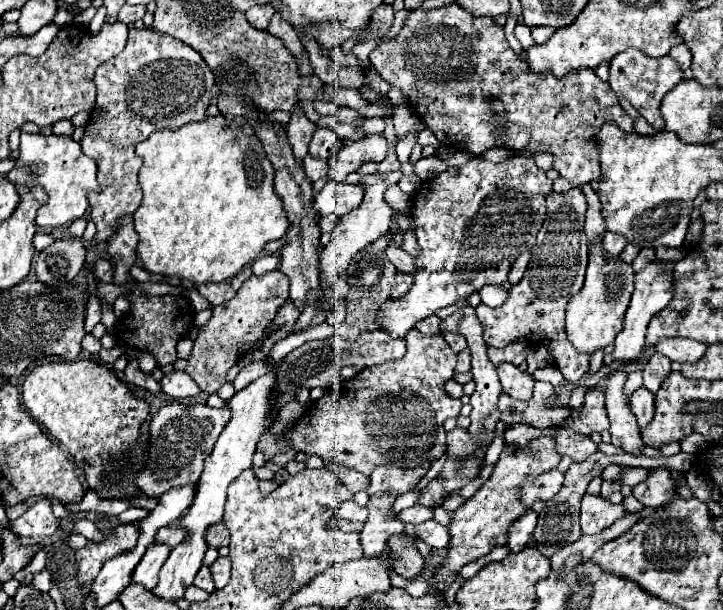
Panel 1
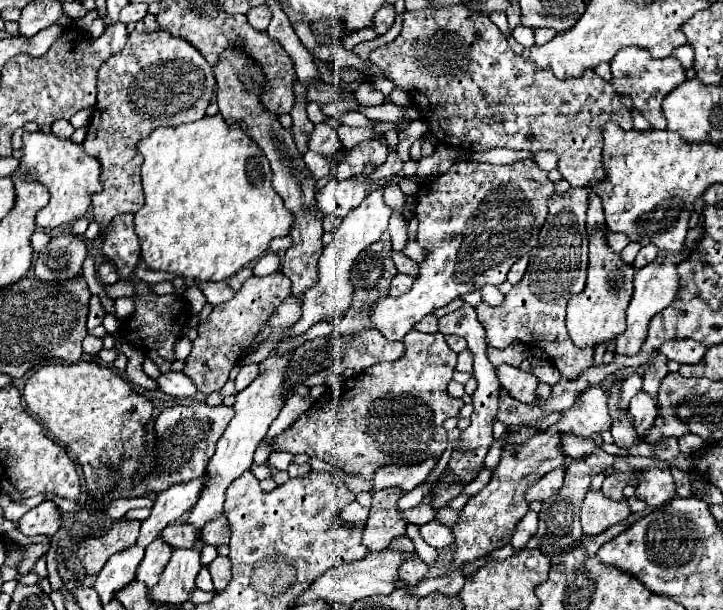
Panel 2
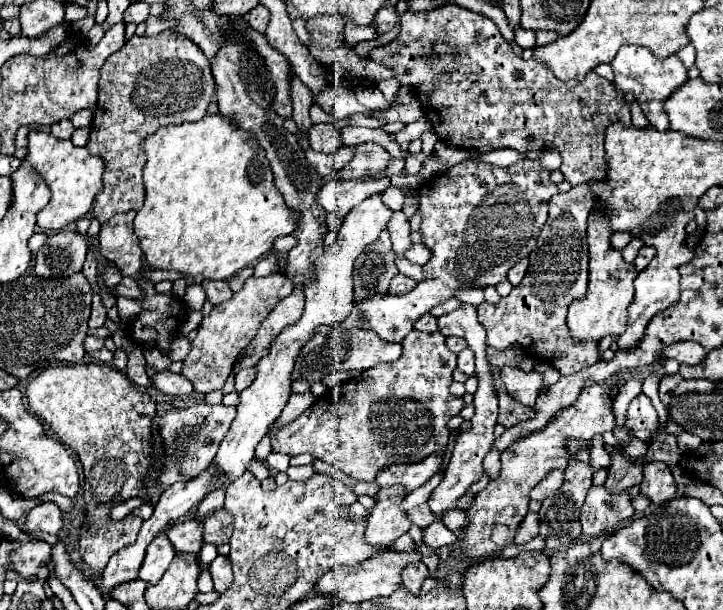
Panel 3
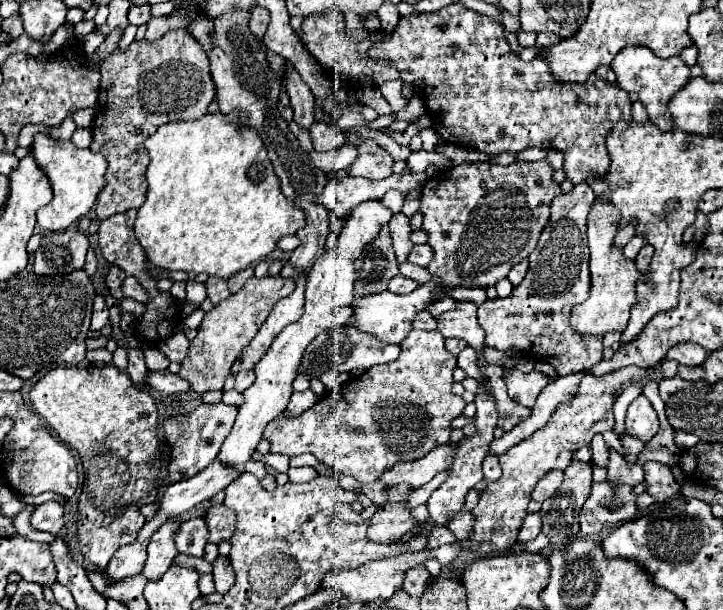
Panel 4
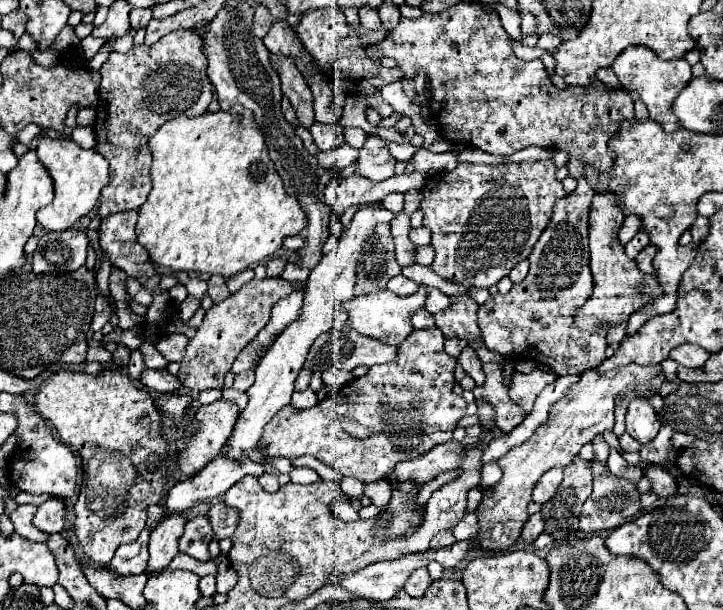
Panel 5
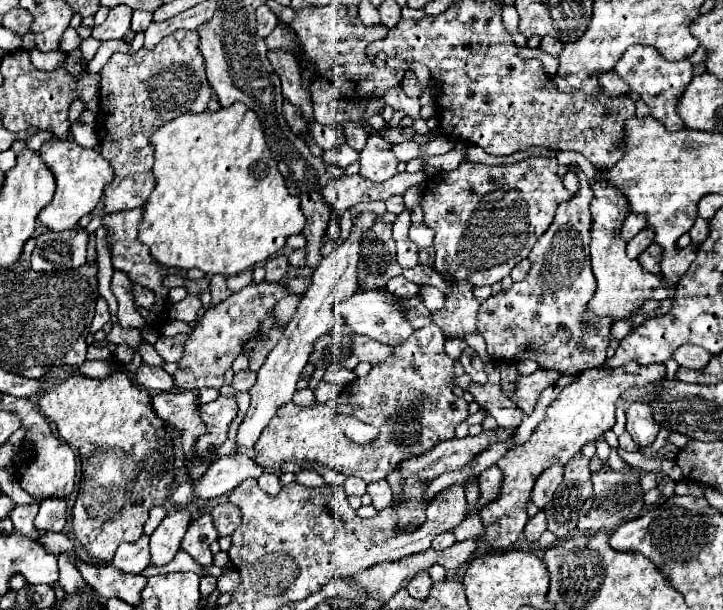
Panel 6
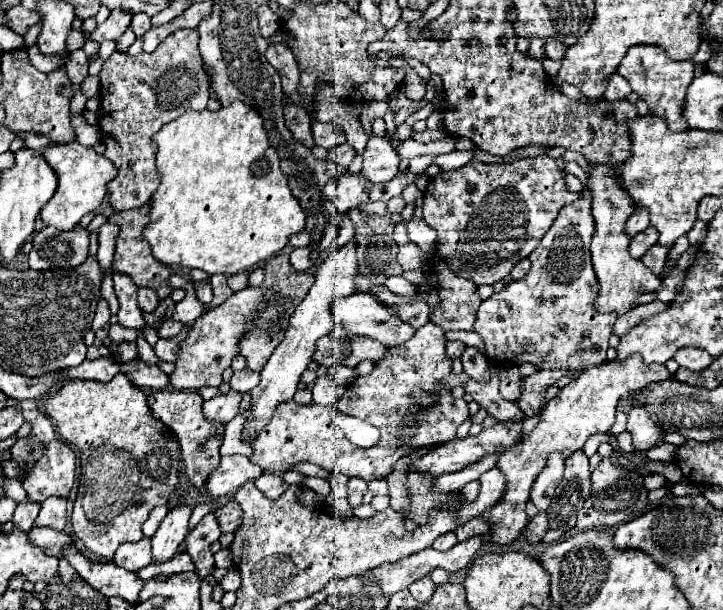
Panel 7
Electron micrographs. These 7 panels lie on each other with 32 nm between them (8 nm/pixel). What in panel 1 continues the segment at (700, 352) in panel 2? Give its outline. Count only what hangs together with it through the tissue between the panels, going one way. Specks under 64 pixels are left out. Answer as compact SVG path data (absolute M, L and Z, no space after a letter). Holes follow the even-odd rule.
M664 338L660 340L660 344L656 344L654 350L670 358L672 362L684 364L684 362L698 362L704 356L706 346L690 338Z

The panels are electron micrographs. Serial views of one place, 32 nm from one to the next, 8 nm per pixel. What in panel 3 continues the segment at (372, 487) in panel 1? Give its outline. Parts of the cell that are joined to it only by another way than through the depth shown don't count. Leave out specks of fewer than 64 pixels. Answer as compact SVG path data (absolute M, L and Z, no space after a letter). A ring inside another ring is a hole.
M442 452L432 454L416 464L392 464L392 468L384 468L378 472L376 484L380 488L402 484L404 488L408 488L408 492L412 492L414 488L428 482L440 470L440 464L442 464Z

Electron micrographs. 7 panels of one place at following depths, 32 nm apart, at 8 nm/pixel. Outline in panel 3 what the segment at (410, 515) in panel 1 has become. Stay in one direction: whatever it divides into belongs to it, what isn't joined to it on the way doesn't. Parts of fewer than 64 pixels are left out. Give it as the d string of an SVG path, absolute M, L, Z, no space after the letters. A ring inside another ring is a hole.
M420 504L420 506L412 508L412 510L408 510L408 518L412 520L412 524L416 524L420 528L424 528L424 526L434 522L432 520L432 512L428 512L428 504Z

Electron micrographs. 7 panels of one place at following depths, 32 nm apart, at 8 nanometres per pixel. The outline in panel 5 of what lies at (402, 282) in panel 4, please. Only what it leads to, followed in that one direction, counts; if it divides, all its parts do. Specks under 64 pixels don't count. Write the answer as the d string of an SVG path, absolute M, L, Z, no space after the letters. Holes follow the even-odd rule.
M402 274L394 276L394 278L388 282L388 290L392 290L392 292L394 292L394 294L398 294L398 296L408 296L408 294L416 292L418 288L420 288L420 286L418 286L416 282L412 282L412 280L404 278Z

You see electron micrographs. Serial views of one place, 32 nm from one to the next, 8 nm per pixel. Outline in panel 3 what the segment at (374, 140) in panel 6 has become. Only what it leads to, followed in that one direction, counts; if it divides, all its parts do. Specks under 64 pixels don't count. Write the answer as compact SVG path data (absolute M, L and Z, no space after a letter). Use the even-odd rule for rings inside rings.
M362 142L356 146L352 160L340 168L340 178L362 178L368 174L378 174L386 168L390 154L376 142Z

